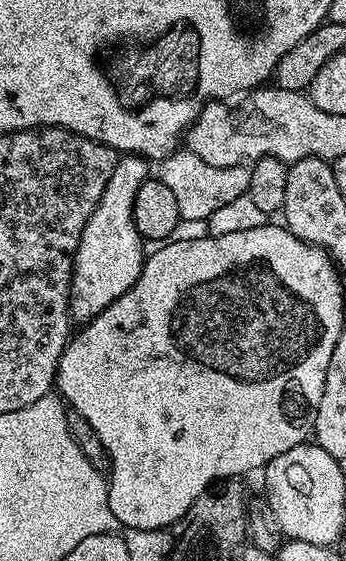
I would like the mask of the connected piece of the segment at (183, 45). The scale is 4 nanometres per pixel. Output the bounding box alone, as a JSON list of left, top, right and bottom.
[93,20,213,126]

